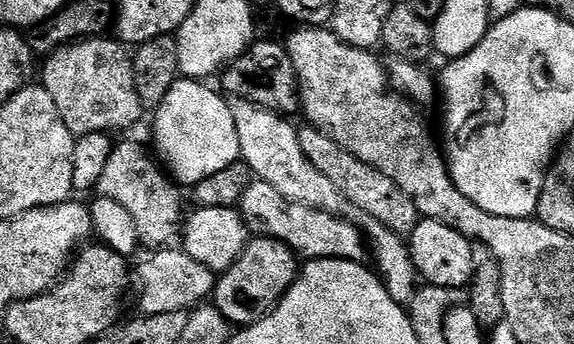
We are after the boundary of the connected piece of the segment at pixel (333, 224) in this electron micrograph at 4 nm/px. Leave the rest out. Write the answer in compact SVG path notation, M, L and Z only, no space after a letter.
M259 180L248 185L240 197L238 209L249 235L286 244L301 259L336 258L339 262L363 263L365 235L357 223L355 226L347 222L347 217L288 202L278 188L270 188L270 184Z

